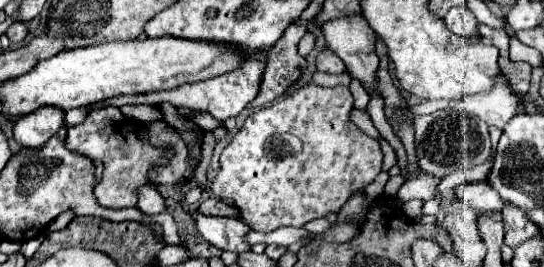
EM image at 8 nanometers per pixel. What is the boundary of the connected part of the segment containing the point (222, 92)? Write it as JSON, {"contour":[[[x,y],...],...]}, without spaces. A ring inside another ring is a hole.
{"contour":[[[250,60],[250,64],[246,64],[246,68],[242,68],[242,72],[232,72],[230,76],[214,76],[214,80],[202,80],[198,84],[184,84],[182,88],[174,88],[170,92],[116,96],[103,102],[94,103],[91,107],[94,110],[107,106],[120,107],[124,104],[164,104],[164,102],[168,102],[172,106],[188,106],[194,110],[210,112],[216,120],[224,122],[226,118],[238,116],[246,108],[246,104],[256,98],[256,94],[260,90],[260,82],[262,82],[262,68],[264,68],[264,64],[258,64],[258,60]]]}

